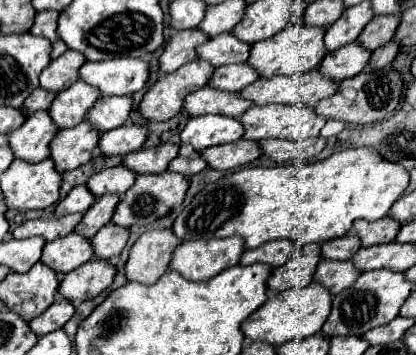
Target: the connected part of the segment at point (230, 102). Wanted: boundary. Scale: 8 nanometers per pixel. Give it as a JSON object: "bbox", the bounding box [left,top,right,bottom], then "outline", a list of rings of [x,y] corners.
{"bbox":[184,88,252,118],"outline":[[[202,88],[186,96],[184,100],[184,112],[190,116],[202,116],[202,114],[222,114],[222,116],[232,116],[240,118],[252,102],[240,98],[238,92],[224,92],[216,88]]]}

